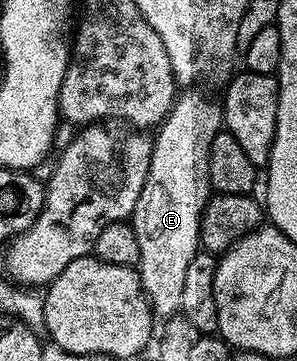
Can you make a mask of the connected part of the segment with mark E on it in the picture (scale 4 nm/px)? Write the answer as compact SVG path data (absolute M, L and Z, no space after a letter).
M204 90L181 91L163 124L155 129L150 170L130 217L138 237L142 290L160 318L180 312L182 278L186 278L190 258L201 251L200 218L213 191L208 180L208 155L210 142L224 128L224 109L219 99L208 100L207 94L200 91Z

